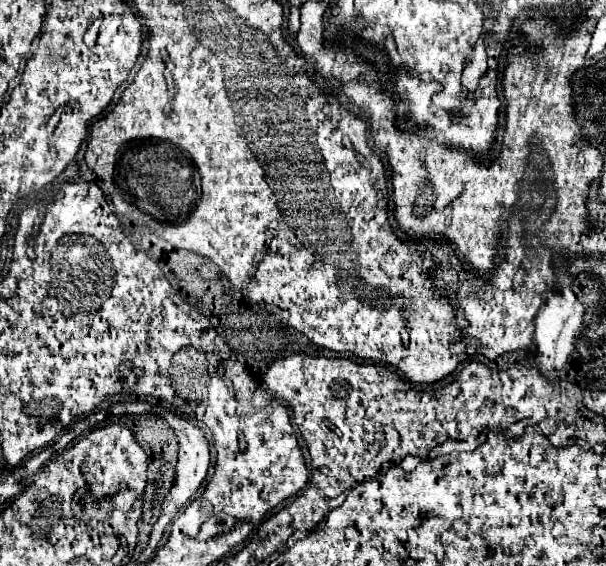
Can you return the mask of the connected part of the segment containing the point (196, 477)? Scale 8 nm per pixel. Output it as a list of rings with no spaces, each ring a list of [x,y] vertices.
[[[179,417],[179,421],[173,425],[173,429],[175,429],[175,433],[177,433],[177,437],[179,437],[179,461],[177,461],[177,477],[175,477],[175,483],[173,483],[173,487],[171,487],[171,491],[169,491],[169,495],[165,497],[165,509],[162,512],[162,515],[159,517],[155,525],[153,526],[150,538],[151,543],[148,544],[149,549],[156,550],[157,541],[161,539],[164,529],[167,527],[171,521],[176,518],[177,512],[179,512],[180,508],[183,507],[191,497],[195,497],[195,493],[199,491],[199,487],[201,487],[201,483],[203,483],[203,479],[205,479],[205,475],[207,475],[207,469],[209,469],[209,461],[211,461],[211,457],[209,457],[209,441],[207,441],[207,437],[205,437],[205,433],[197,427],[197,425],[193,425],[191,421],[185,421],[183,417]]]

